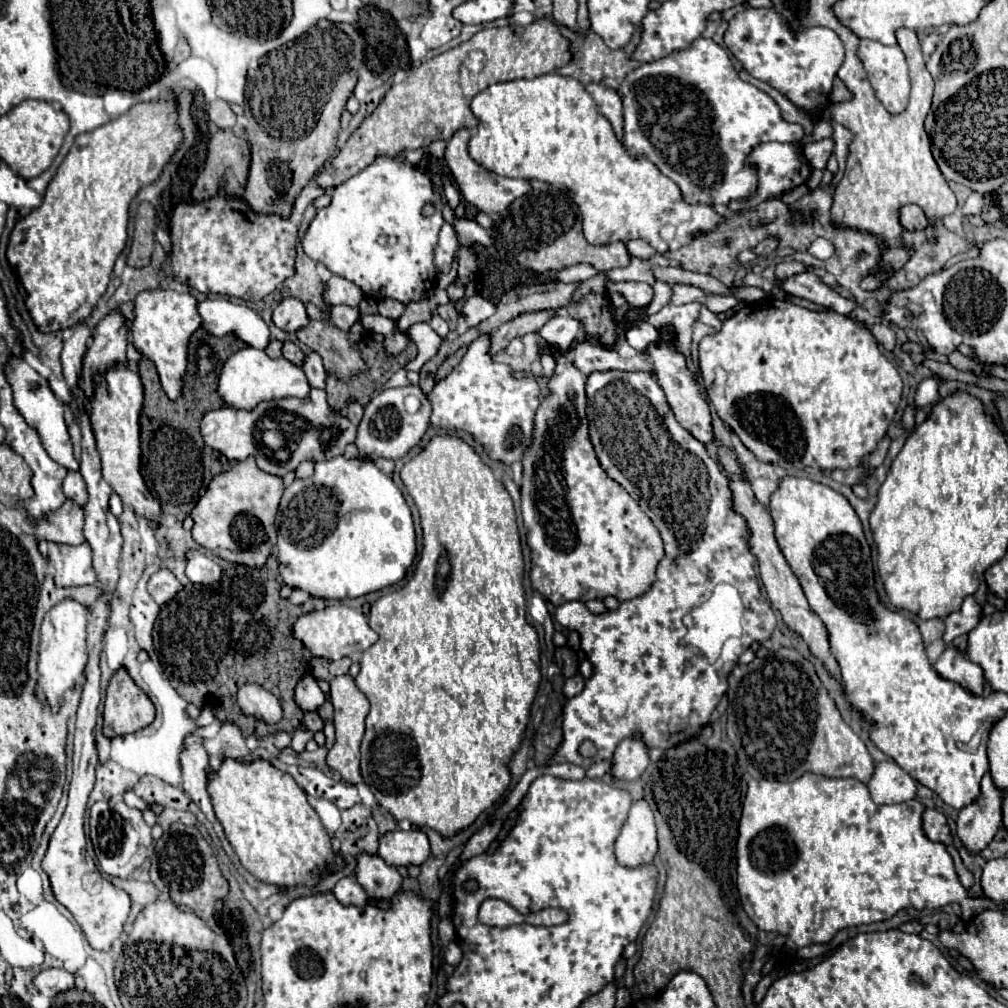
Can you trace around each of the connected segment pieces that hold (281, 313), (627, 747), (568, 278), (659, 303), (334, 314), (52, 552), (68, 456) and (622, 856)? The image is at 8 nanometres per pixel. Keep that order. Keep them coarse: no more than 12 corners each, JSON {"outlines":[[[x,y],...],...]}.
{"outlines":[[[285,298],[273,310],[273,324],[297,332],[309,322],[305,304]],[[641,734],[617,746],[611,772],[619,780],[639,778],[649,764]],[[587,264],[559,270],[561,282],[579,282],[599,274]],[[653,284],[653,300],[645,306],[647,316],[657,314],[671,298],[671,284]],[[333,306],[327,320],[339,330],[359,322],[359,308]],[[39,544],[57,586],[97,584],[89,544]],[[23,358],[7,378],[15,406],[47,454],[79,470],[63,404]],[[641,798],[615,842],[619,864],[633,868],[657,854],[655,818]]]}

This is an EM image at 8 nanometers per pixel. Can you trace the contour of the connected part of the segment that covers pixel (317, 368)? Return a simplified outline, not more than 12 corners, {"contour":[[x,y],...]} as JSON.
{"contour":[[317,352],[307,354],[303,372],[313,388],[325,388],[327,372]]}

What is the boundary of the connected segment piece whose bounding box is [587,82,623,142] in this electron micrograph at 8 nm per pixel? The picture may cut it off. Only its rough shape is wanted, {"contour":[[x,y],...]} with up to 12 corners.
{"contour":[[601,82],[589,84],[599,114],[623,142],[623,114],[617,92]]}

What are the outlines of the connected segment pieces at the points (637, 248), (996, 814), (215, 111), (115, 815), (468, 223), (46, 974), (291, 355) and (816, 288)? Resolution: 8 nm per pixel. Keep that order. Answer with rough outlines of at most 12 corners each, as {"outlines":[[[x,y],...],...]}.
{"outlines":[[[629,240],[631,256],[649,260],[655,250],[645,240]],[[983,778],[979,804],[959,810],[957,836],[969,854],[1001,826],[1001,792]],[[217,100],[209,106],[209,120],[227,130],[235,124],[229,104]],[[95,802],[91,840],[101,870],[127,878],[153,844],[143,814]],[[455,220],[455,232],[463,246],[483,244],[493,248],[485,228],[473,220]],[[57,968],[43,970],[33,980],[45,996],[75,988],[75,976]],[[293,342],[283,344],[283,356],[291,364],[301,366],[303,350]],[[811,270],[781,282],[789,296],[805,298],[837,314],[857,302],[843,298]]]}

